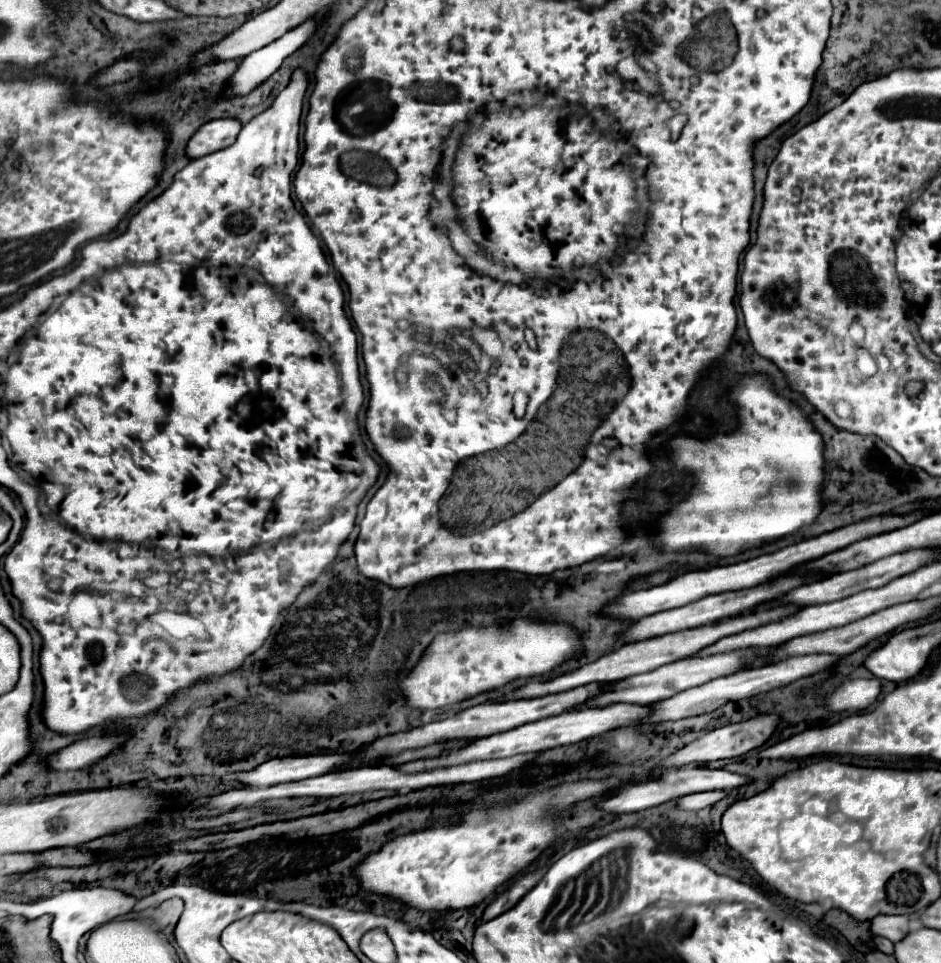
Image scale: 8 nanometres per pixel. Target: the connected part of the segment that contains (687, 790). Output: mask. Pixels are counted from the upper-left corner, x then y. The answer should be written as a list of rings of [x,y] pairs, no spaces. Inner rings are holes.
[[[680,768],[680,770],[666,770],[662,772],[658,778],[650,780],[650,782],[640,782],[640,784],[630,784],[626,788],[622,788],[616,796],[608,798],[602,802],[602,806],[606,806],[606,810],[614,810],[614,812],[634,812],[634,810],[644,810],[656,804],[662,804],[666,800],[672,798],[680,798],[686,794],[694,794],[694,792],[706,792],[706,790],[732,790],[738,786],[748,784],[750,778],[730,772],[730,770],[710,770],[710,768]]]

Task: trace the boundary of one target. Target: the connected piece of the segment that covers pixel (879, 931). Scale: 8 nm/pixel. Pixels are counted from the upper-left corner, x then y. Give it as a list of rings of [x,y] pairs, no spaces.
[[[878,916],[872,920],[872,932],[890,942],[900,942],[908,932],[908,916]]]

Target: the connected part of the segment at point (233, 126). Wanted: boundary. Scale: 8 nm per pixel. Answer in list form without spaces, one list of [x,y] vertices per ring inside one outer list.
[[[222,118],[222,120],[212,120],[204,124],[186,144],[186,156],[200,158],[210,152],[218,152],[222,148],[232,146],[236,142],[240,128],[242,124],[234,118]]]

